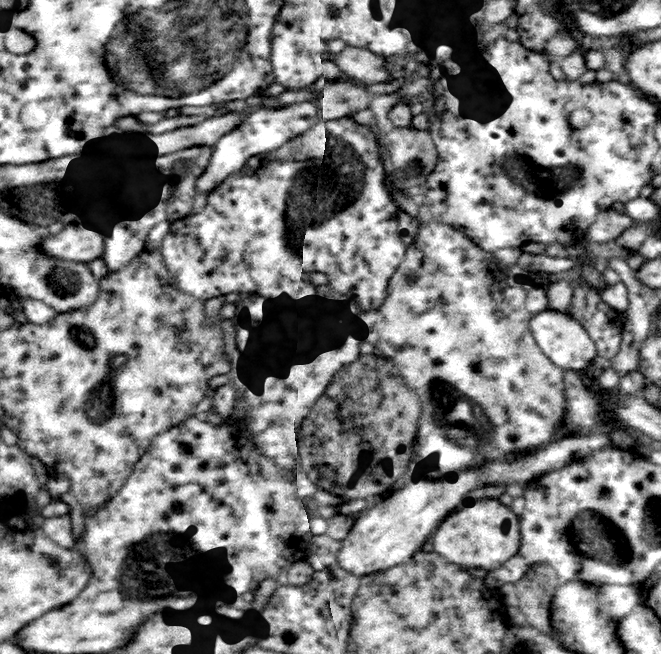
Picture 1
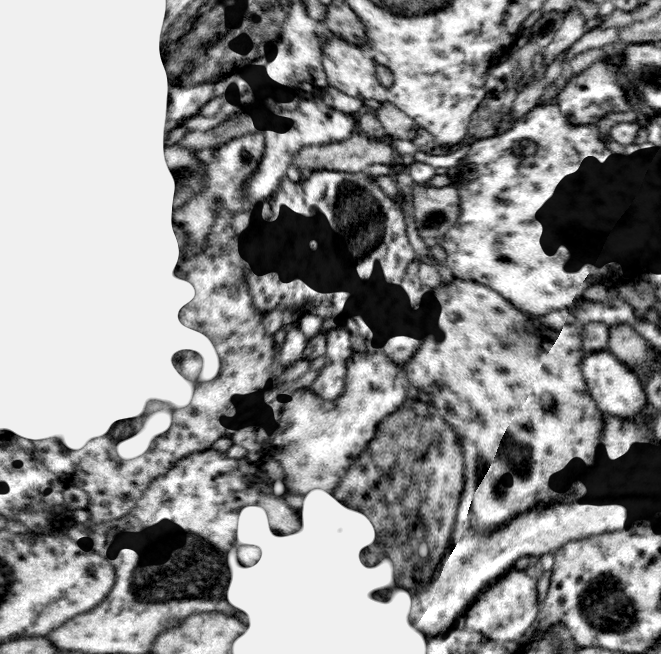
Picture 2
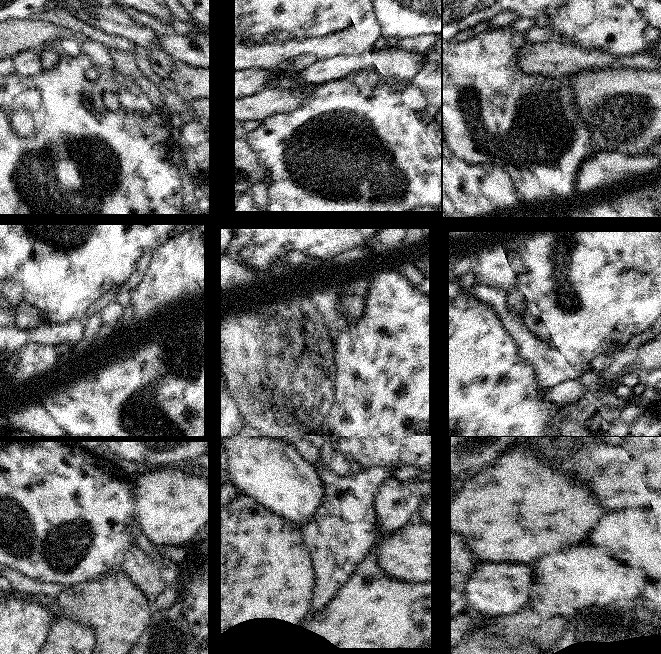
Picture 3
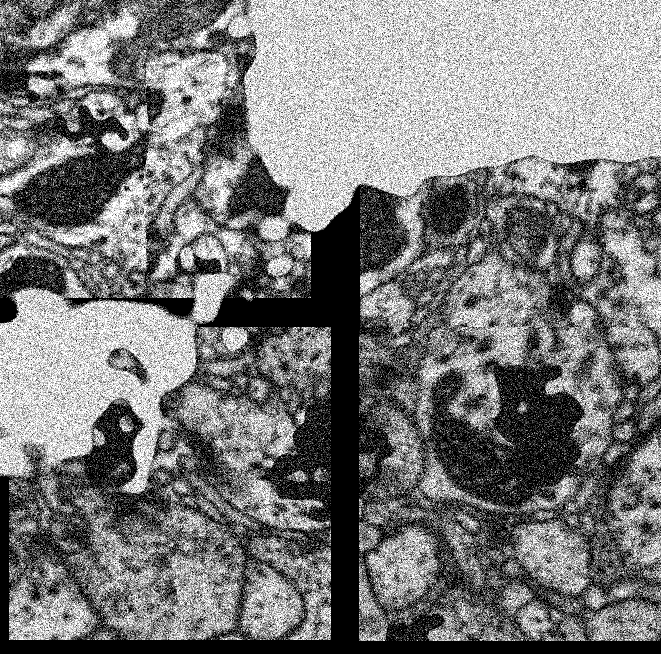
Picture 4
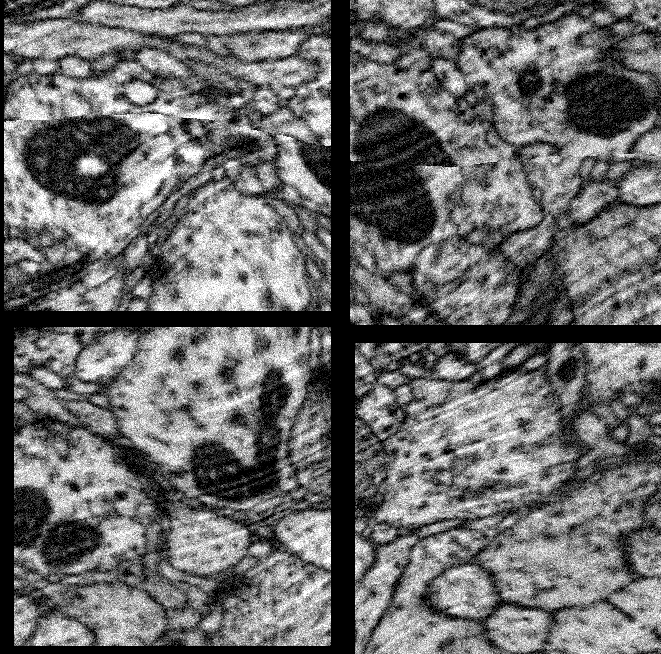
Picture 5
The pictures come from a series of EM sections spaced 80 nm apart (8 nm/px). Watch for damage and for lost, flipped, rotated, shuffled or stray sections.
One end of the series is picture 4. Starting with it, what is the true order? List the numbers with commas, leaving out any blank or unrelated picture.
4, 5, 3, 1, 2

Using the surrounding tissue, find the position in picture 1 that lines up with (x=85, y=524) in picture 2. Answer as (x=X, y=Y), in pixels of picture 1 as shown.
(x=64, y=519)

